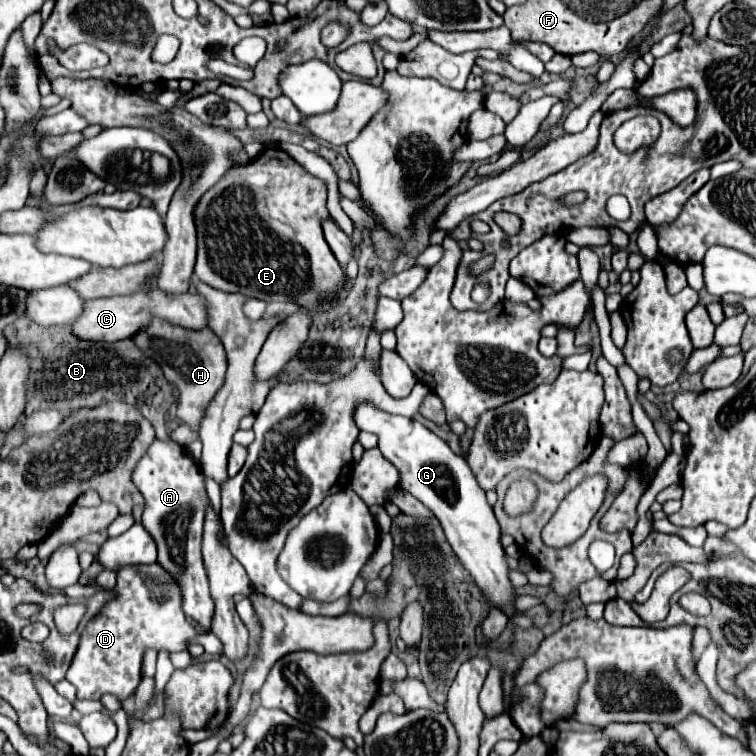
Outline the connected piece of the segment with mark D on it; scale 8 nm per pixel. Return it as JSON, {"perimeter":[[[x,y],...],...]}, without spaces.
{"perimeter":[[[156,563],[126,565],[126,569],[116,569],[116,575],[118,575],[118,583],[112,589],[114,599],[110,599],[106,603],[106,607],[102,607],[102,613],[98,613],[98,617],[94,617],[90,621],[90,625],[86,625],[86,629],[82,631],[78,651],[66,673],[66,679],[78,691],[78,699],[100,699],[104,693],[112,693],[120,701],[124,701],[126,697],[130,697],[136,691],[136,687],[142,679],[142,673],[140,673],[142,655],[138,657],[138,647],[140,647],[140,653],[144,649],[184,651],[186,641],[196,635],[196,633],[188,633],[188,623],[182,613],[182,593],[178,589],[178,585],[172,583],[170,573],[166,573],[166,569],[162,569],[162,565],[156,565]]]}

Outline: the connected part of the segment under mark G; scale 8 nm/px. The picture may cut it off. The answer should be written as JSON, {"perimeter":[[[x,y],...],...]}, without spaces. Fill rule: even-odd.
{"perimeter":[[[370,401],[356,405],[354,423],[360,431],[368,431],[378,437],[378,449],[400,473],[400,487],[412,493],[438,517],[456,557],[462,561],[464,569],[468,569],[474,581],[484,589],[490,601],[494,601],[496,607],[500,607],[508,617],[516,617],[518,627],[532,627],[530,617],[518,615],[512,609],[514,591],[508,579],[510,567],[500,545],[500,525],[464,457],[456,455],[420,421],[386,413],[370,405]]]}

